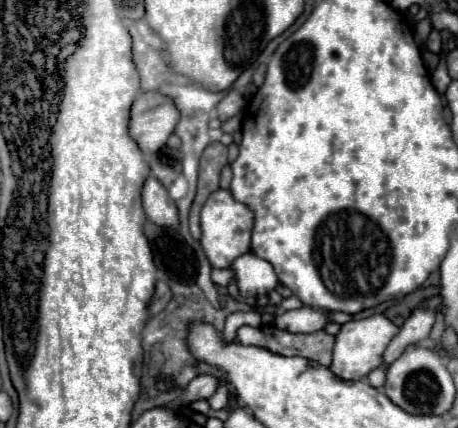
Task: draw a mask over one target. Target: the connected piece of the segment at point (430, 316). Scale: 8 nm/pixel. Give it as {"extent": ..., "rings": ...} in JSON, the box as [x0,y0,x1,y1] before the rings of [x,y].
{"extent":[383,295,441,365],"rings":[[[437,295],[430,299],[427,309],[423,309],[423,307],[413,309],[413,313],[409,315],[409,319],[403,323],[401,331],[393,337],[393,341],[385,349],[385,353],[383,353],[385,365],[389,365],[391,361],[395,361],[395,357],[399,357],[399,353],[403,353],[403,349],[407,345],[423,343],[429,337],[431,327],[435,323],[435,312],[439,304],[441,304],[441,297]]]}

